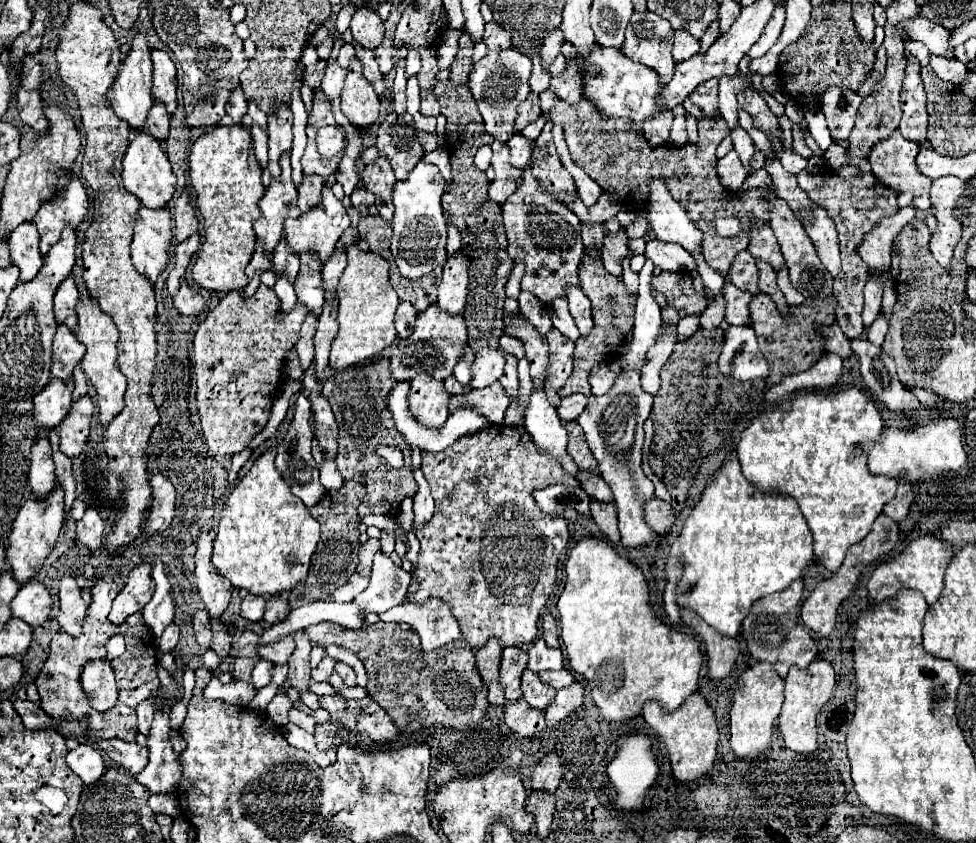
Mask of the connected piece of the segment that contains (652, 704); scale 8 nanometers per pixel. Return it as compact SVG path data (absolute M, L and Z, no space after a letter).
M693 692L693 696L687 696L685 704L677 708L677 712L665 712L663 708L659 708L655 700L649 700L649 704L645 704L643 708L643 718L657 732L657 736L665 742L675 778L697 780L711 772L719 728L715 722L713 708L705 702L705 698L699 692Z

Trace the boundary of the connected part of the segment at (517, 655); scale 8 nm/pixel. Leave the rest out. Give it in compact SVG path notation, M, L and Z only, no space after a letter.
M505 648L501 660L501 686L505 688L507 700L519 700L521 692L521 674L527 668L527 654L519 648Z

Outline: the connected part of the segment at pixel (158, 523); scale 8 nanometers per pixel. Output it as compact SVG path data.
M153 474L149 482L153 488L153 508L149 510L149 516L145 520L145 530L153 534L153 532L165 530L171 524L177 490L171 484L171 480L161 474Z

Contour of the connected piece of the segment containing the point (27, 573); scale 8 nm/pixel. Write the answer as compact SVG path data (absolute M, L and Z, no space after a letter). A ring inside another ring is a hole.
M55 488L45 500L29 498L19 510L13 522L11 534L7 538L7 568L11 570L13 578L19 584L29 582L41 570L45 558L49 556L49 552L53 550L57 542L59 530L63 526L63 518L65 518L65 512L63 512L63 490L61 488Z

